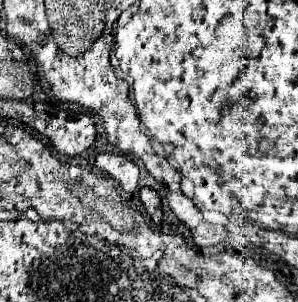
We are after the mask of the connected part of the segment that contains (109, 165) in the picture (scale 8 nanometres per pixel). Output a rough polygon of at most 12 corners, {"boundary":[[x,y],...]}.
{"boundary":[[99,154],[97,166],[135,192],[139,168],[129,154]]}

